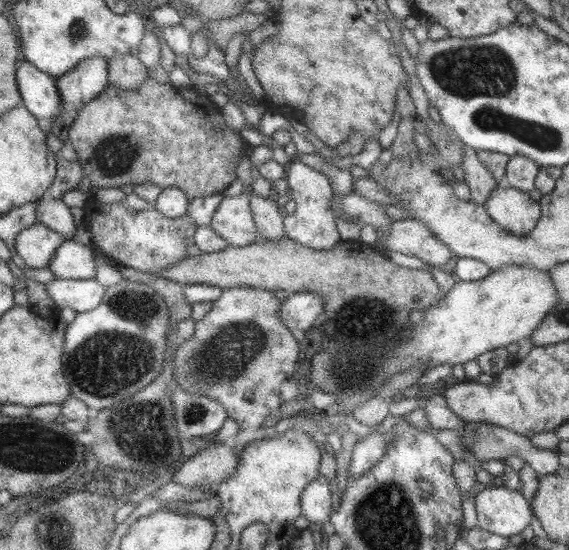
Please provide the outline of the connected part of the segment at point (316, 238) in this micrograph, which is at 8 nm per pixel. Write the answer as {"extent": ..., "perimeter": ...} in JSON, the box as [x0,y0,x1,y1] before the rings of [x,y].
{"extent":[283,161,339,250],"perimeter":[[[294,161],[286,167],[284,177],[287,181],[287,195],[295,203],[294,213],[284,214],[283,235],[288,239],[316,250],[330,249],[339,242],[334,226],[335,217],[329,208],[329,199],[333,195],[326,174],[310,168],[300,161]]]}

